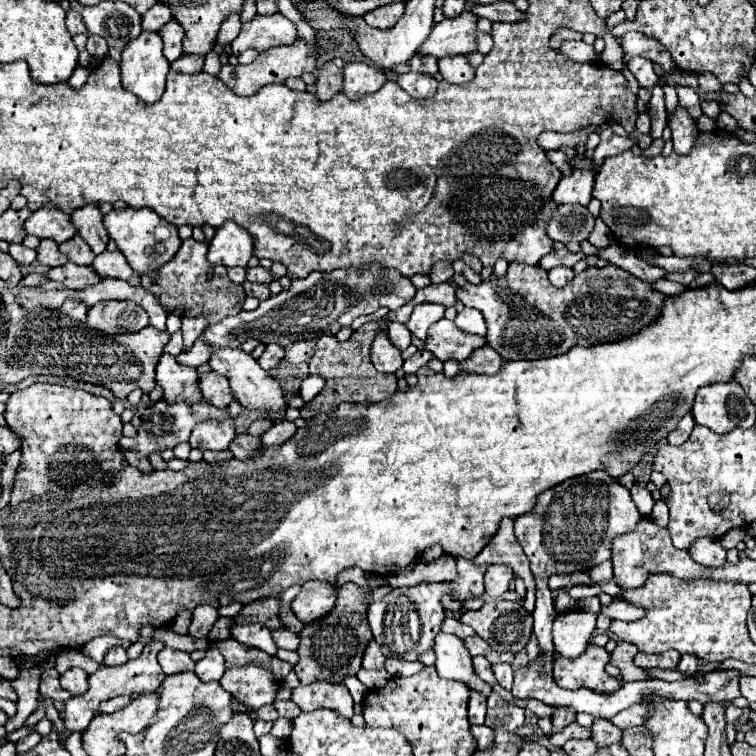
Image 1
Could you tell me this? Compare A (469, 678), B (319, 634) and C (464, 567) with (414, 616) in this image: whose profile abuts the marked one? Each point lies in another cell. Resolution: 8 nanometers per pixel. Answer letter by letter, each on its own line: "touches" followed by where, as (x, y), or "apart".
A: touches (434, 639)
B: touches (367, 620)
C: touches (442, 606)

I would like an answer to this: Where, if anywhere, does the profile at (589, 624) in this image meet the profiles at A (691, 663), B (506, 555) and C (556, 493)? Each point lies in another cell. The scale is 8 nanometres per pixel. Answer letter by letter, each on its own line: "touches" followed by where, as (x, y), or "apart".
A: apart
B: apart
C: touches (551, 635)

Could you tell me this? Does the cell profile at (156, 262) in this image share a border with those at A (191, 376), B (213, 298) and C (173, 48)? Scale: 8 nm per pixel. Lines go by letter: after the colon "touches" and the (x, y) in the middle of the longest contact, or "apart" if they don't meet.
A: apart
B: touches (165, 263)
C: apart

